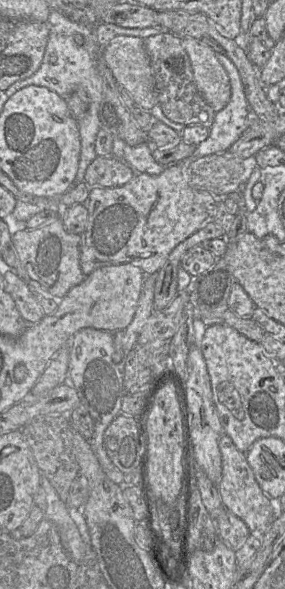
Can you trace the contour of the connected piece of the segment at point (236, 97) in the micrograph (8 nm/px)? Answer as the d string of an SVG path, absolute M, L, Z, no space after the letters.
M216 53L216 57L229 77L231 98L229 103L215 114L208 138L199 143L192 156L184 161L193 162L204 156L226 152L249 125L251 109L240 74L227 56Z

